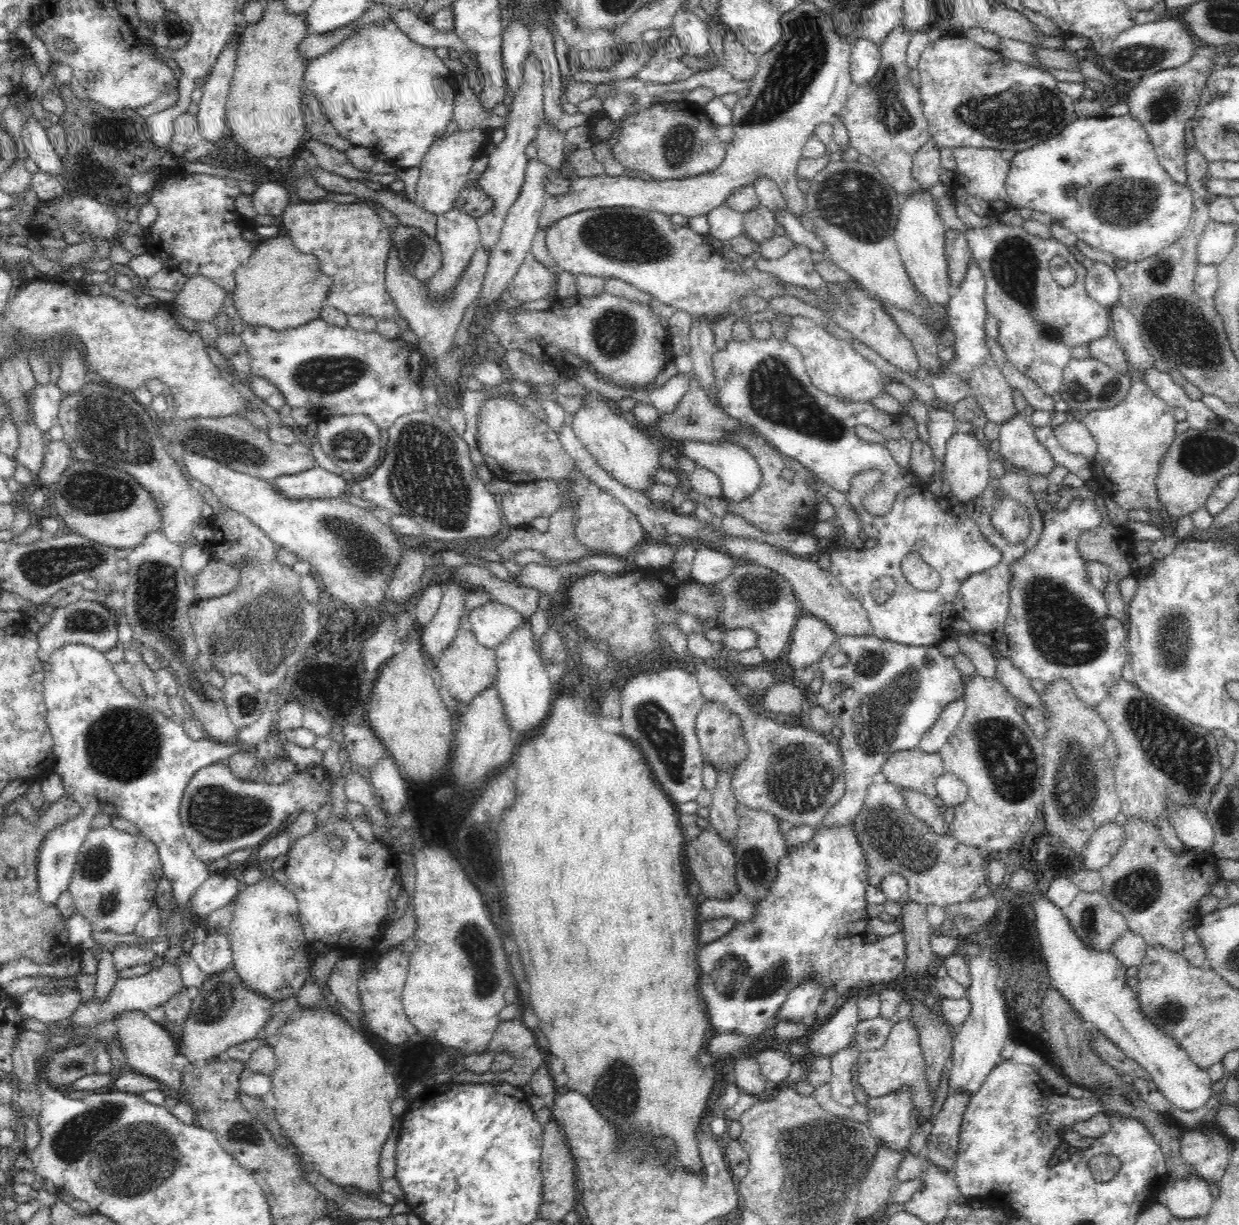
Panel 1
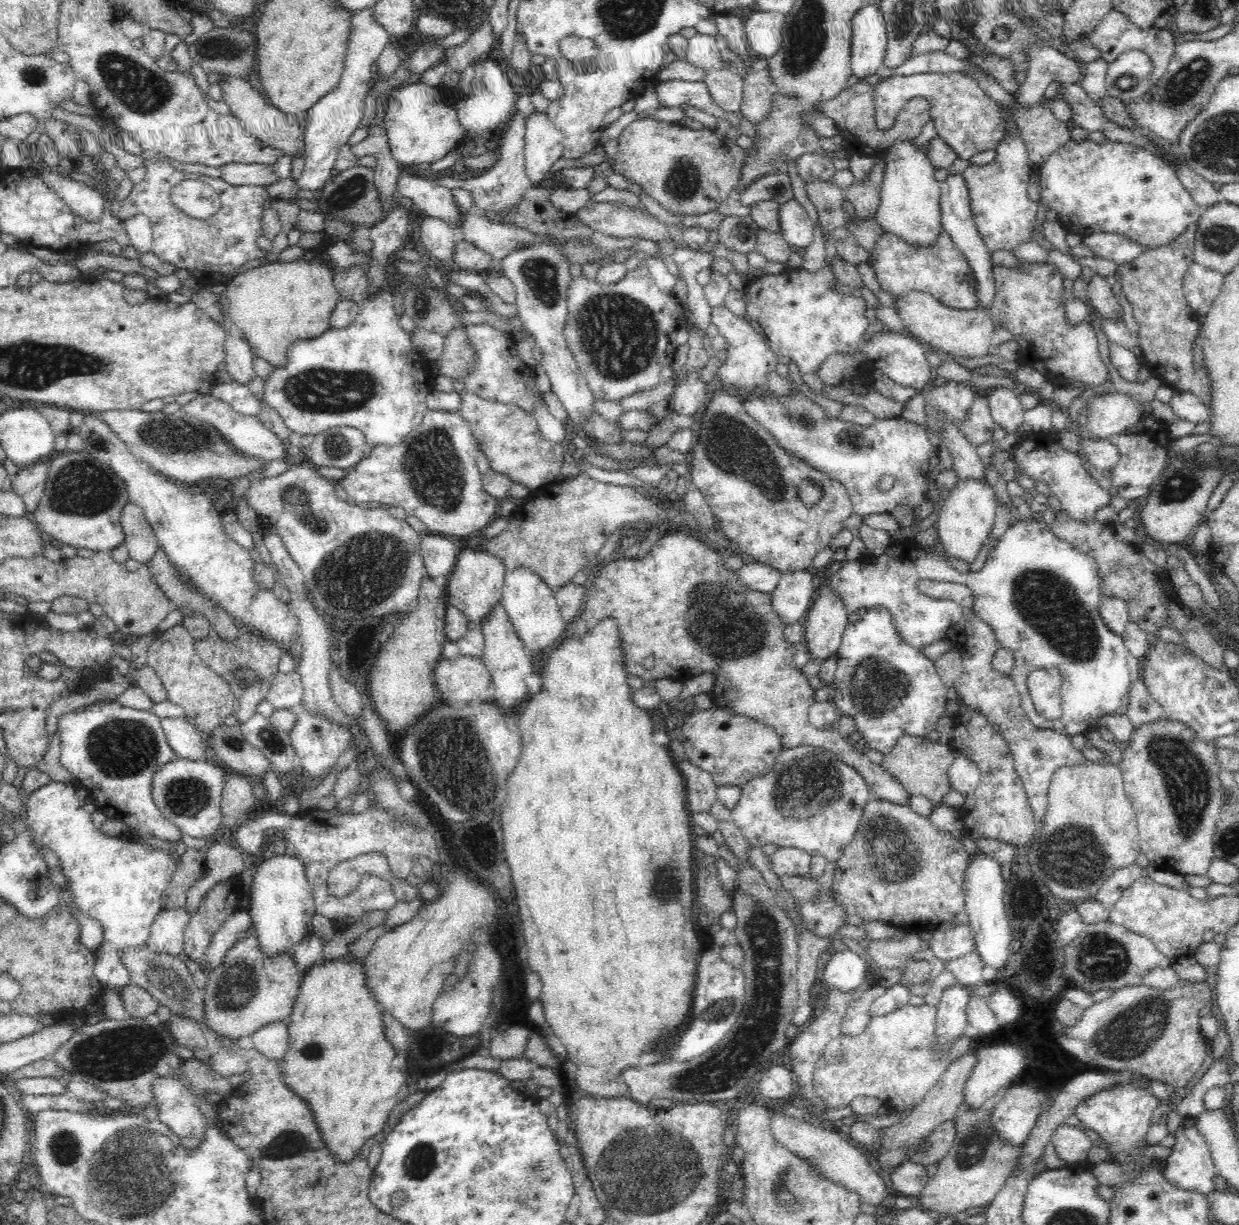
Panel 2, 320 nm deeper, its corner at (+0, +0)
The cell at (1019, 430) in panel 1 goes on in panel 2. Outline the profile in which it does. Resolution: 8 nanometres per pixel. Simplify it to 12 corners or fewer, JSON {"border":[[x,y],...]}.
{"border":[[997,387],[985,393],[994,421],[1018,434],[1024,421],[1019,396]]}

